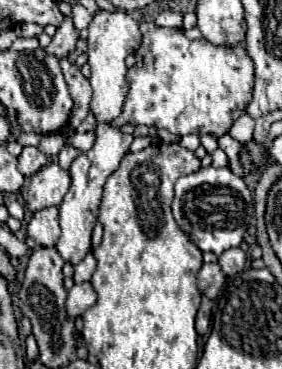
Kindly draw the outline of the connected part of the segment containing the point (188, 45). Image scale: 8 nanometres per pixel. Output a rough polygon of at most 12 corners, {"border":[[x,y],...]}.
{"border":[[141,24],[113,126],[229,132],[253,90],[243,46]]}

